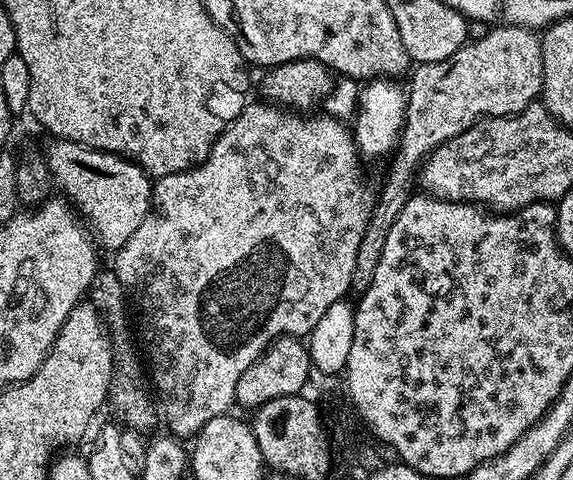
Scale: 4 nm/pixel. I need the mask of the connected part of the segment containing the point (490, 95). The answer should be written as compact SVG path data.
M516 24L492 26L484 38L463 44L457 52L450 54L450 58L442 62L416 64L411 69L407 80L404 129L400 132L398 147L387 161L389 162L388 173L384 176L384 185L380 188L380 197L377 198L376 205L371 205L368 225L362 234L356 264L352 267L352 288L356 290L363 290L370 286L374 278L374 269L378 266L378 258L382 258L382 246L386 242L386 234L390 234L390 226L394 226L398 214L402 214L402 206L410 202L414 194L412 180L414 184L422 163L431 156L435 148L450 142L450 138L462 134L482 118L516 116L526 106L537 103L538 97L544 91L540 36L533 29L519 28Z

